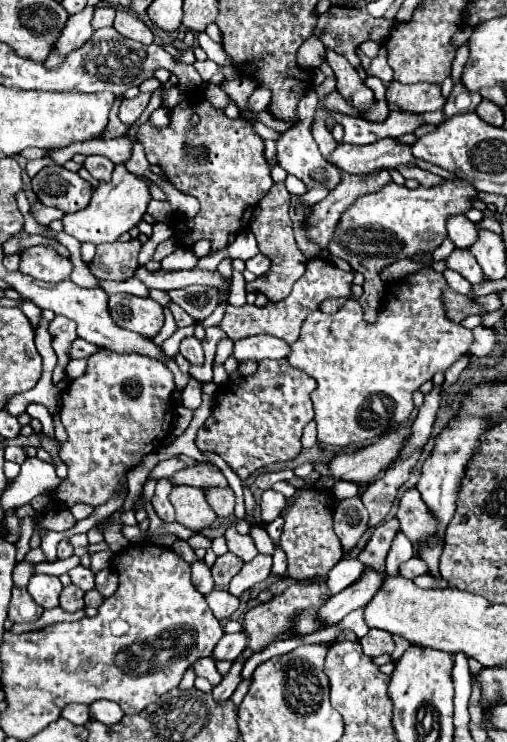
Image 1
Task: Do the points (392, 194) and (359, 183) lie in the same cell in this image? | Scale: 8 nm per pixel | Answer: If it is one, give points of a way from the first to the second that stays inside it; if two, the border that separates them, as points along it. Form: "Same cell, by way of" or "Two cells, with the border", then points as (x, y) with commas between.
Two cells, with the border (328, 249), (341, 215), (358, 198), (368, 194), (375, 194), (393, 181)

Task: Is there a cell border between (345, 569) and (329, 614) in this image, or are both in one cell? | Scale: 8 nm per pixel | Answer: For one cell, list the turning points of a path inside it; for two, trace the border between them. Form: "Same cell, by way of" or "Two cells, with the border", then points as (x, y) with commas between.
Two cells, with the border (330, 596), (339, 594), (348, 586), (359, 581), (366, 566)

